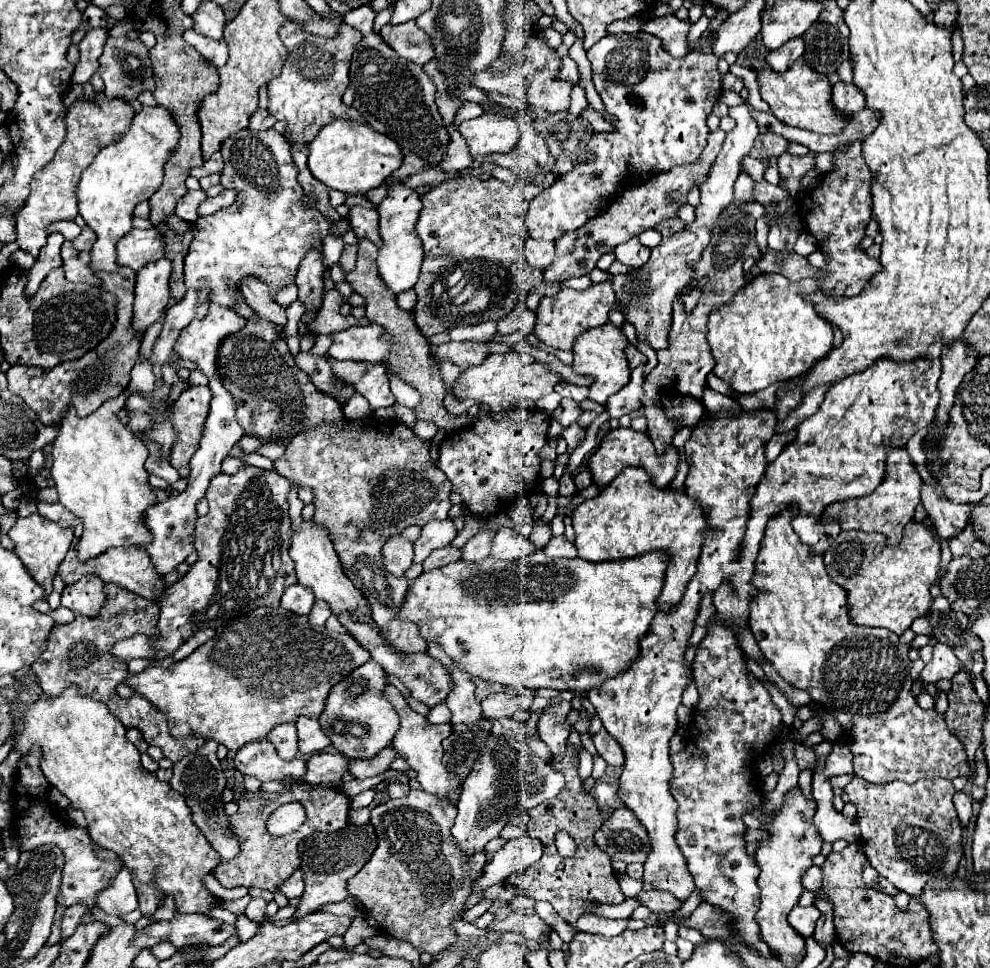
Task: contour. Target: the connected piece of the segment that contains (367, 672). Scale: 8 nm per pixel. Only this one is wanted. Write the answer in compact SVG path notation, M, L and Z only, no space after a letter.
M369 660L331 688L319 724L337 752L349 758L373 758L393 742L393 736L399 730L399 714L395 714L395 708L383 696L385 686L385 670L377 662Z

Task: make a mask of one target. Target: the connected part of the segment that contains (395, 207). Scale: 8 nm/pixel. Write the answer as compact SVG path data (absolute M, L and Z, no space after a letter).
M393 184L389 186L389 194L385 196L385 200L377 206L377 212L379 212L379 236L383 240L377 252L377 270L383 284L393 294L401 294L415 286L419 278L419 270L421 270L423 246L415 232L415 224L421 212L421 200L415 194L415 190L405 188L401 184Z

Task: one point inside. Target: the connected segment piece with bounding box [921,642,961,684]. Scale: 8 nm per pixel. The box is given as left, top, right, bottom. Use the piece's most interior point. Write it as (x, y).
(945, 664)

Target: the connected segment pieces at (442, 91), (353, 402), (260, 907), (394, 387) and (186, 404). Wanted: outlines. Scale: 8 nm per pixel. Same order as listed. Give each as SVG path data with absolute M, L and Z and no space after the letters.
M435 58L426 63L423 68L437 87L435 102L445 122L445 126L448 128L451 123L453 123L454 116L458 109L462 107L463 103L461 100L453 98L447 92L448 84L445 82L444 76L439 72L437 60L435 60Z
M353 394L345 404L343 404L343 414L349 422L353 420L365 420L369 418L373 412L369 410L369 404L367 400L361 396L361 394Z
M251 898L249 906L247 906L247 918L253 922L261 922L265 916L265 906L267 906L267 902L263 898Z
M389 370L389 380L391 380L391 392L395 396L395 404L415 410L419 406L419 402L421 402L421 394L413 386L403 382L397 372Z
M189 386L173 402L171 422L179 430L179 440L173 446L169 462L181 478L189 476L189 460L199 448L211 398L213 394L208 386Z

